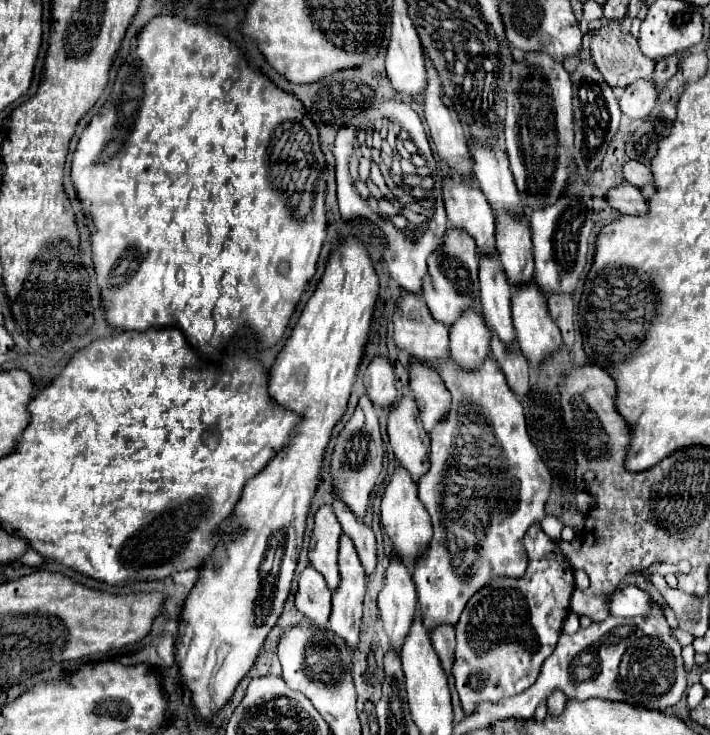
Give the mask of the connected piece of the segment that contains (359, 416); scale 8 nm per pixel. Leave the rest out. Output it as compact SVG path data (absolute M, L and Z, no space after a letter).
M361 395L359 405L353 413L353 417L347 421L347 425L341 429L337 437L337 445L331 457L331 473L333 473L333 497L347 503L347 507L359 517L365 517L369 493L373 485L377 483L381 461L383 461L383 439L379 431L379 419L375 413L375 405L367 395Z

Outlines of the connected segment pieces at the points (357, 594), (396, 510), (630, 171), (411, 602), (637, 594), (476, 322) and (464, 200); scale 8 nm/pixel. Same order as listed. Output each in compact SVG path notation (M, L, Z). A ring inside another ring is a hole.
M347 535L339 543L339 587L333 591L333 611L329 625L335 635L343 637L347 645L355 647L361 627L361 603L365 595L367 575L355 553L355 545Z
M397 467L391 475L391 481L385 487L385 493L381 499L381 523L383 523L383 529L387 531L387 535L393 543L393 549L407 563L413 563L427 549L427 545L431 541L431 535L433 535L431 519L429 519L429 513L425 511L423 503L419 501L417 483L407 473L407 469Z
M627 161L623 165L623 177L625 177L625 183L631 183L631 185L637 185L637 187L643 187L643 185L649 185L653 179L651 179L651 169L639 161Z
M395 555L385 571L385 585L379 593L379 609L385 633L395 649L401 649L417 611L417 593L407 565Z
M635 585L617 589L611 593L611 601L607 601L609 613L613 617L647 617L651 613L651 603L653 599L649 593Z
M479 309L463 313L463 317L451 325L449 337L451 357L463 367L477 367L489 355L491 333L487 333L487 325L483 325L483 313L479 313Z
M447 175L443 179L443 199L445 199L449 223L465 229L477 241L479 253L495 255L495 215L493 215L491 205L483 197L483 191L475 183L467 185L467 181L459 181L459 177Z

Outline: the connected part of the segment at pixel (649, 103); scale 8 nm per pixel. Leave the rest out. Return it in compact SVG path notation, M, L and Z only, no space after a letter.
M635 81L633 85L625 87L619 97L621 111L631 119L647 117L657 101L657 87L651 81Z

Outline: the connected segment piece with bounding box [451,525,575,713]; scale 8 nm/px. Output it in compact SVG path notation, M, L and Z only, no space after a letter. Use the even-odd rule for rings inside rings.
M531 525L531 529L527 529L523 545L529 559L527 573L519 579L497 577L495 581L483 585L483 589L479 589L479 593L475 593L471 601L467 601L467 609L463 609L455 625L457 649L451 673L455 677L455 687L465 713L473 713L479 701L499 701L503 697L511 697L529 689L537 681L543 661L553 653L557 639L563 631L563 621L569 613L569 599L575 589L573 567L565 559L557 541L551 541L541 531L541 525Z

